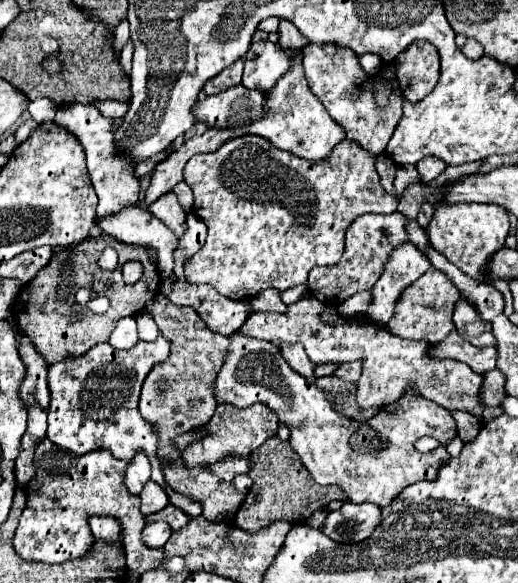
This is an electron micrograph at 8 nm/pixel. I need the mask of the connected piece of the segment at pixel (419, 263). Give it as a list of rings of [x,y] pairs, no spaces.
[[[412,241],[400,243],[386,261],[386,267],[372,287],[372,303],[368,315],[374,323],[386,325],[400,293],[430,267],[430,259]]]

